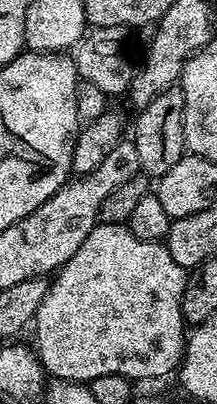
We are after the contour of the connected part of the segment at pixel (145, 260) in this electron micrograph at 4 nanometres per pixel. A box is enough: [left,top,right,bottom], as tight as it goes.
[34,222,187,385]

